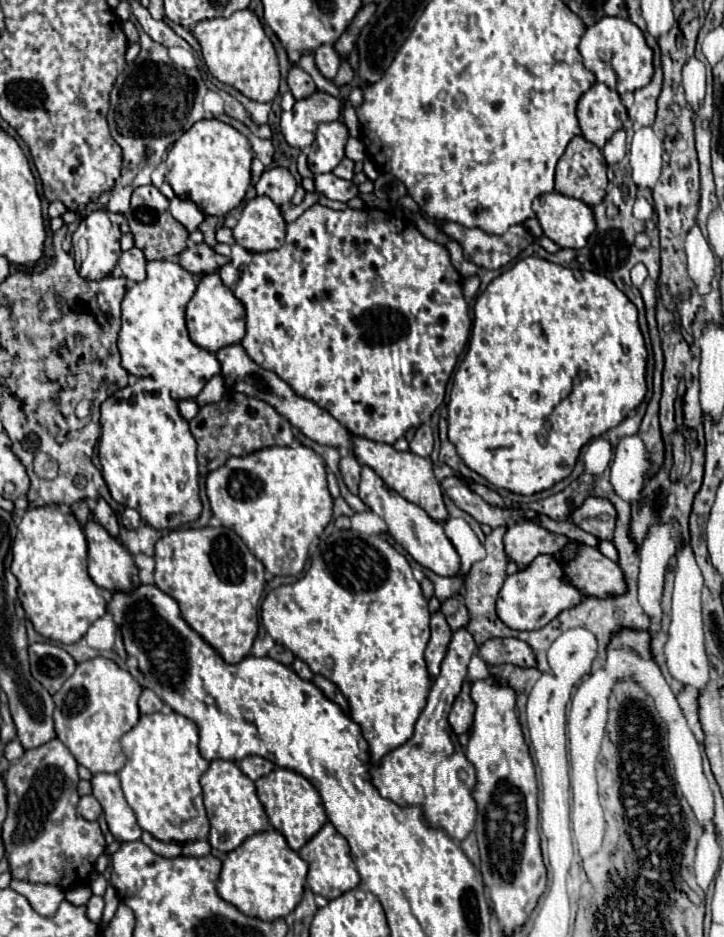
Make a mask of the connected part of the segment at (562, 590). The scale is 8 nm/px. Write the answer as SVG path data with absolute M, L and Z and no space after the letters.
M537 555L537 559L533 559L525 571L517 571L505 579L497 597L497 615L511 629L531 631L545 627L561 611L581 603L581 599L583 593L577 591L573 583L565 583L565 571L561 571L561 563L557 563L557 559L549 559L549 555Z

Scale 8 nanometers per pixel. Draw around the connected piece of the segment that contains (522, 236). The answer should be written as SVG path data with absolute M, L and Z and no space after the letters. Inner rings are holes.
M451 221L443 223L439 229L461 245L465 259L483 269L499 269L509 265L523 249L533 243L531 233L525 231L523 225L513 225L503 235L489 235L481 229L467 229Z

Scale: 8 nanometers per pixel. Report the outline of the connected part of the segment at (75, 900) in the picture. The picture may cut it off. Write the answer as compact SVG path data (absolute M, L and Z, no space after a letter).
M81 885L81 887L69 889L69 891L65 893L65 899L67 899L69 903L73 903L75 907L81 907L81 905L87 905L87 901L89 901L91 895L93 895L91 889L89 889L87 885Z

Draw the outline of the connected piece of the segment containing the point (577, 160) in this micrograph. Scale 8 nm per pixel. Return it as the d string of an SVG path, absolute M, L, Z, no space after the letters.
M573 137L557 163L555 191L575 197L575 199L587 203L589 207L595 207L605 197L605 189L607 189L607 175L605 173L607 173L607 163L603 159L601 149L597 149L593 143L585 141L583 137Z

